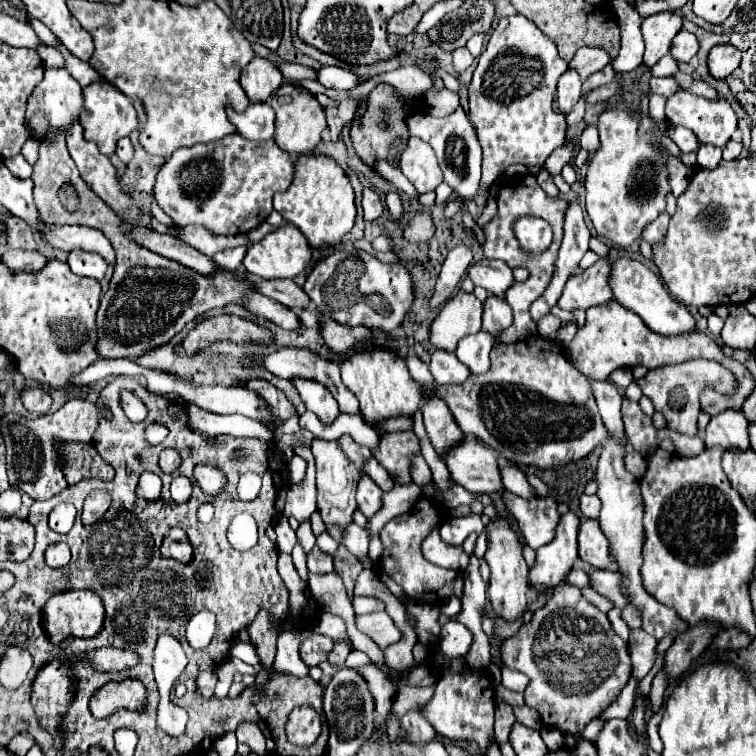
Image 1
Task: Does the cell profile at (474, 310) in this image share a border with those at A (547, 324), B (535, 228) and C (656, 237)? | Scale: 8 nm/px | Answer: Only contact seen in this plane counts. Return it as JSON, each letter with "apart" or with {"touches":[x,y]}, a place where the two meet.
{"A":"apart","B":"apart","C":"apart"}

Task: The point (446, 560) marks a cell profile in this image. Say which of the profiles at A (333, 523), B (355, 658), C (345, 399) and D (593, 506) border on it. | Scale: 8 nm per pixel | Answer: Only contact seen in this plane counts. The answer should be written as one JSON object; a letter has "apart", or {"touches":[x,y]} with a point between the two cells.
{"A":"apart","B":"apart","C":"apart","D":"apart"}

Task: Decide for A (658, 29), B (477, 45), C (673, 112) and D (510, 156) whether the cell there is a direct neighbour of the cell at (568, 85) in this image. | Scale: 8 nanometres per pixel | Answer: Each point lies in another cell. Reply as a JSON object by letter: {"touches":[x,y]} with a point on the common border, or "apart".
{"A":"apart","B":"apart","C":"apart","D":{"touches":[557,81]}}

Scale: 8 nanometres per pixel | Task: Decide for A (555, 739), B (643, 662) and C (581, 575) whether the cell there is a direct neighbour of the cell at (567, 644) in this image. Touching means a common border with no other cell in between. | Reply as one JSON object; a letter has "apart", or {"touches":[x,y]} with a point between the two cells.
{"A":{"touches":[555,729]},"B":{"touches":[630,657]},"C":{"touches":[573,584]}}

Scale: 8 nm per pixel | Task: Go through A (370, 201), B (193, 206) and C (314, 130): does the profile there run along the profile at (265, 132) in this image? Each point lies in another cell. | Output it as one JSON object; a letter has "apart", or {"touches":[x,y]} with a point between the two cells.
{"A":"apart","B":{"touches":[252,140]},"C":{"touches":[275,117]}}

